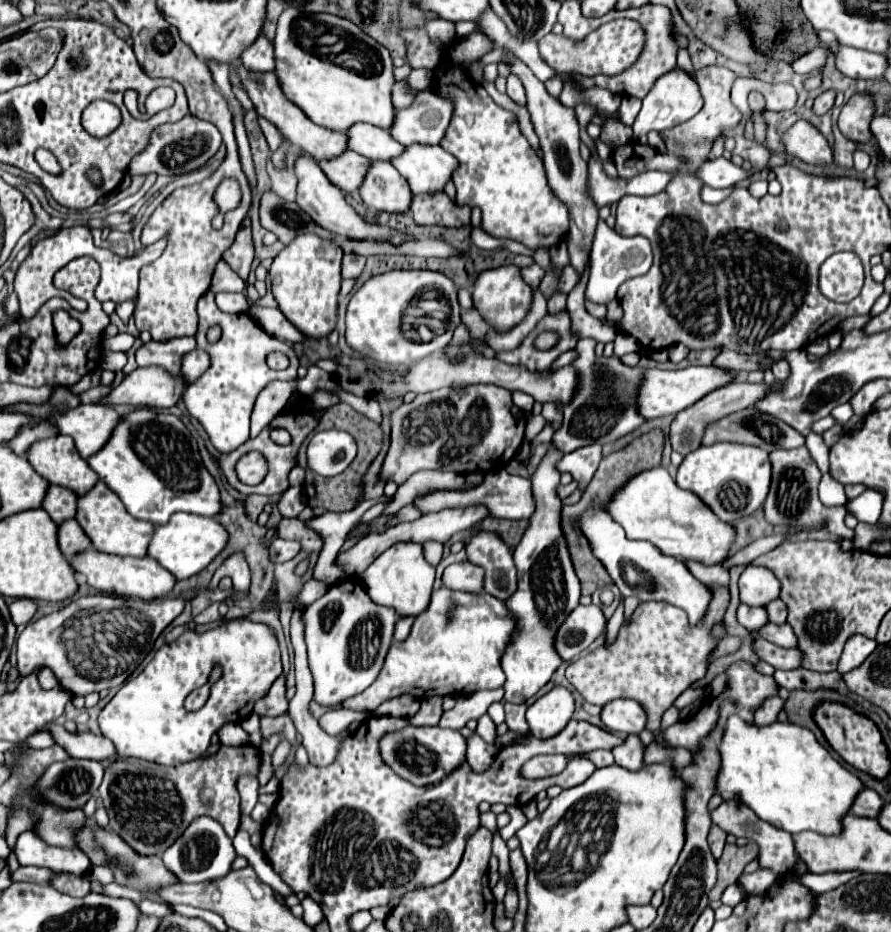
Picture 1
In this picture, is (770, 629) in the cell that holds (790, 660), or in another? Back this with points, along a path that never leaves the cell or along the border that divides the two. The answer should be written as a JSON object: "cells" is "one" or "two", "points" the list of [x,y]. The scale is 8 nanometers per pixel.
{"cells":"two","points":[[759,638],[766,639],[766,641],[771,641],[774,645],[778,645],[778,647],[785,647],[786,649],[796,648]]}

